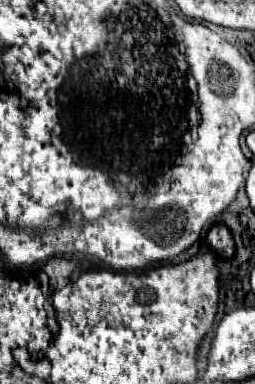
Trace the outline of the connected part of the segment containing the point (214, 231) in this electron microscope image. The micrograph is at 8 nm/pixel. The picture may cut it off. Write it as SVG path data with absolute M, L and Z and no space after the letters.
M215 224L207 232L207 242L209 242L209 246L215 250L215 254L219 258L231 258L235 254L233 236L231 236L231 232L229 232L229 228L225 224Z

